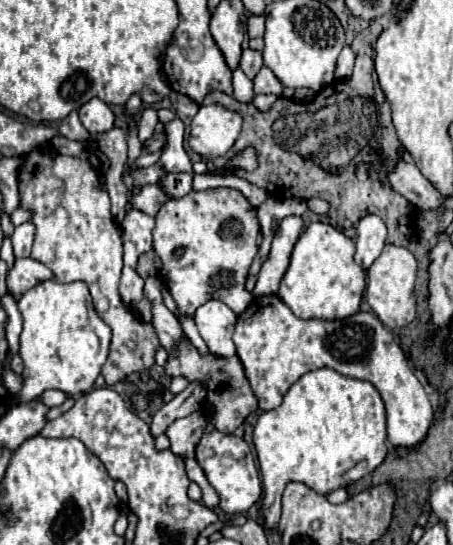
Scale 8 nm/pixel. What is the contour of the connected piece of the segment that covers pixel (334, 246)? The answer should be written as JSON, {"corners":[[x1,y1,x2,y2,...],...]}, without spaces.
{"corners":[[312,223,300,235,278,297,300,319,346,319,360,309,366,287,364,269,354,261,354,241,328,223]]}

